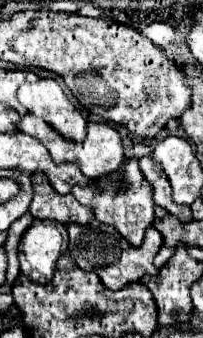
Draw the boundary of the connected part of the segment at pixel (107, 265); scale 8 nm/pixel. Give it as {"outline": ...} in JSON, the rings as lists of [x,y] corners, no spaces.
{"outline":[[[92,219],[88,225],[68,225],[68,235],[70,235],[70,245],[68,245],[68,255],[80,265],[80,269],[86,271],[96,271],[102,283],[118,291],[130,283],[140,281],[144,275],[156,275],[158,269],[154,267],[154,257],[158,255],[162,247],[162,235],[158,229],[148,227],[144,235],[144,243],[140,247],[128,245],[114,229],[108,229],[108,225],[100,225],[96,219]]]}

